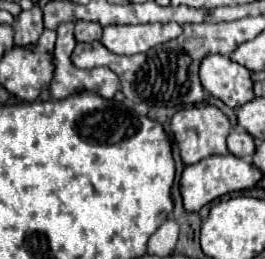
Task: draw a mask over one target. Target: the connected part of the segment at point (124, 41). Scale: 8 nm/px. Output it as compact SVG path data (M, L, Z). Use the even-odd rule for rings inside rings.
M175 22L169 24L137 24L137 26L107 26L103 28L101 44L113 54L139 54L149 48L173 40L183 32Z

